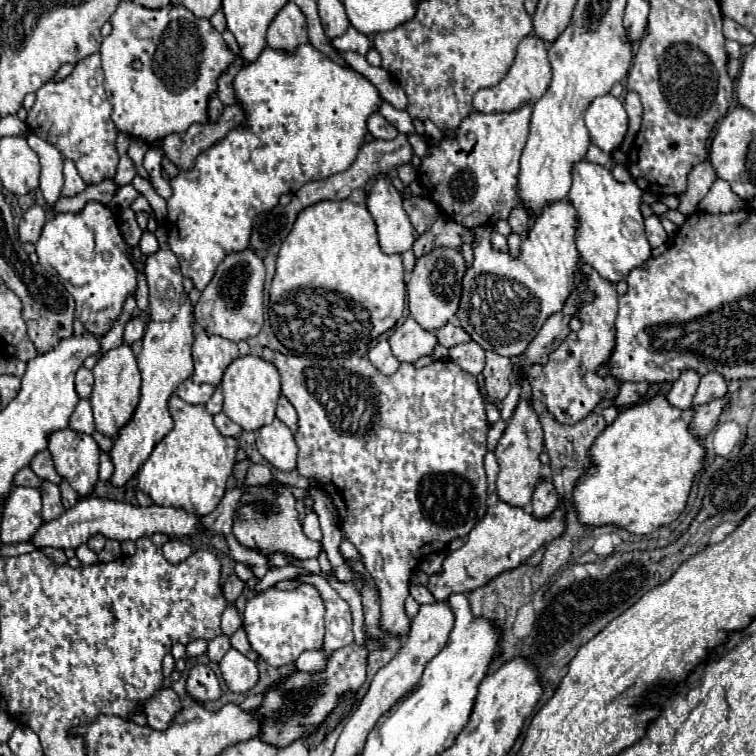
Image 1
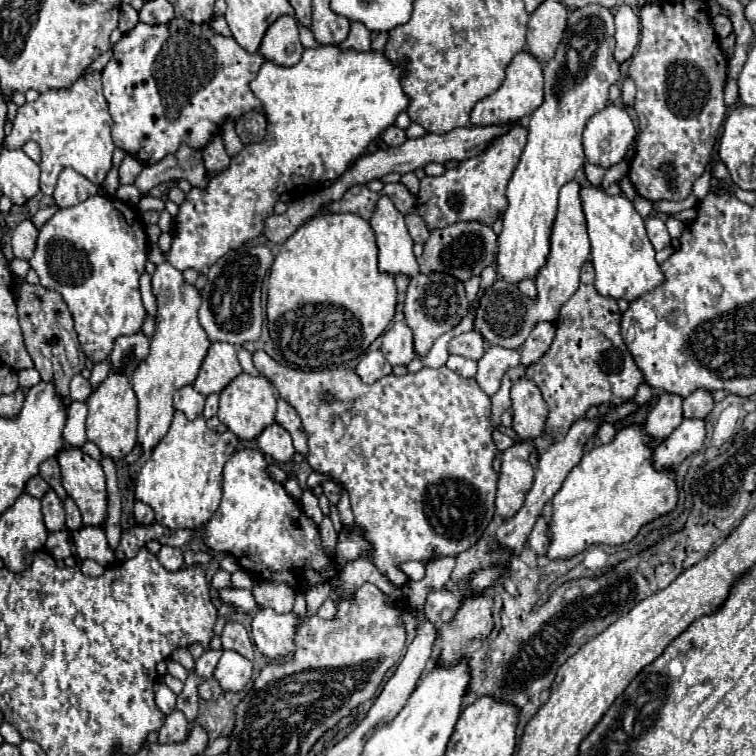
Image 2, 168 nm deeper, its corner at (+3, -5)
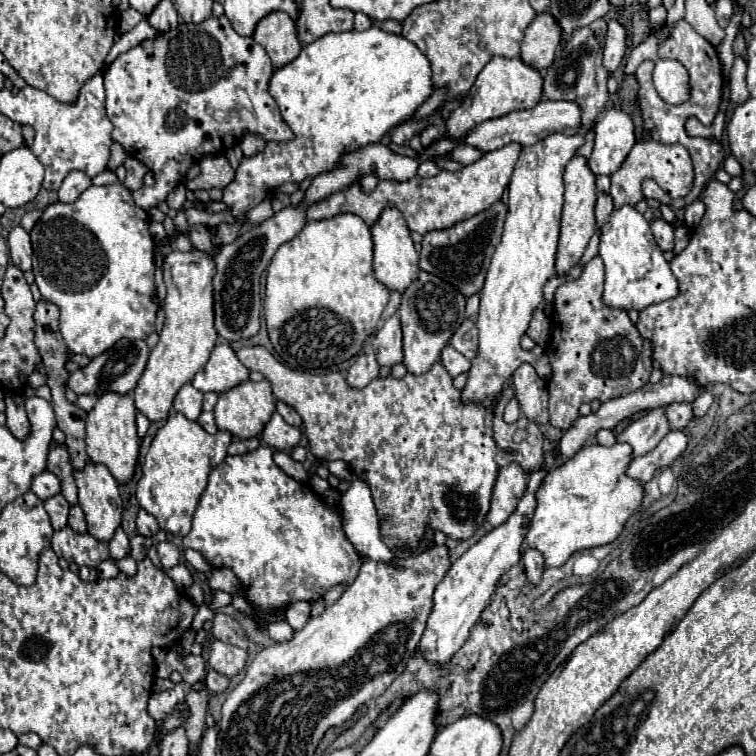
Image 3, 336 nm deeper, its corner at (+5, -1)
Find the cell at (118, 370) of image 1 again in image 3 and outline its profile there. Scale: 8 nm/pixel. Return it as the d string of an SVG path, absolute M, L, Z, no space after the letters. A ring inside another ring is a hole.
M105 392L95 402L93 410L87 412L87 454L91 462L107 466L119 482L127 482L133 476L139 454L139 436L135 430L135 406L129 394Z

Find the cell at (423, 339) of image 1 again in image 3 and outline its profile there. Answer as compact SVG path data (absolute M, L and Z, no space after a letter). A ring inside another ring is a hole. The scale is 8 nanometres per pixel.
M397 316L387 318L385 324L377 330L373 350L381 366L395 366L397 362L403 360L403 334Z

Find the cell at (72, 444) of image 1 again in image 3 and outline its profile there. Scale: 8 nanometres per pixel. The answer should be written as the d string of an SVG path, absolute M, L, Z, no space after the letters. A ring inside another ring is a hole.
M87 462L83 470L73 470L73 478L79 492L79 506L85 512L87 532L97 540L111 540L115 534L115 528L121 524L121 512L123 512L115 478L103 464L93 464L93 462Z

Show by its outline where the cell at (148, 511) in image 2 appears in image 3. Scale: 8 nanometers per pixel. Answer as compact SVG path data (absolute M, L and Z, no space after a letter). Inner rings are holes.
M141 508L141 510L139 510L139 516L137 516L137 530L139 530L139 534L143 534L143 536L151 536L151 534L155 534L155 532L159 530L159 524L157 524L157 520L155 520L153 514L147 514L147 512Z

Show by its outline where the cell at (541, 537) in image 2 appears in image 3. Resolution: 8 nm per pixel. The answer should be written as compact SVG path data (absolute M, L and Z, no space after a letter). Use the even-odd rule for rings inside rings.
M531 548L523 554L523 566L525 566L525 574L533 584L539 584L541 580L541 572L545 568L545 560L543 554L539 554L539 550Z

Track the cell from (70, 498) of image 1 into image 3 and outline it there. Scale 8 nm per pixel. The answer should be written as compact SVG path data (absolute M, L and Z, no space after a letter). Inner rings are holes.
M71 506L71 512L69 512L69 526L71 526L75 532L79 532L79 534L87 532L85 514L83 514L83 510L81 510L79 506Z

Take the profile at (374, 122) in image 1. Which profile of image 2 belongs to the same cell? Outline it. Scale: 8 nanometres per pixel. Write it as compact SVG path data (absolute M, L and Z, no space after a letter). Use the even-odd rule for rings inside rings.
M389 126L389 128L383 132L383 142L385 142L387 146L401 146L405 140L407 140L407 134L405 134L401 128L397 128L397 126Z

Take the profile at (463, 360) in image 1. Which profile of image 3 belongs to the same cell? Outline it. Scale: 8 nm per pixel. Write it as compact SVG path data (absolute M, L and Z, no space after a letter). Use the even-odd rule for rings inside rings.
M451 346L443 348L443 352L441 352L441 364L447 368L447 372L453 378L459 376L459 374L463 374L463 372L469 372L469 368L471 368L471 362L463 354L459 354L455 348L451 348Z

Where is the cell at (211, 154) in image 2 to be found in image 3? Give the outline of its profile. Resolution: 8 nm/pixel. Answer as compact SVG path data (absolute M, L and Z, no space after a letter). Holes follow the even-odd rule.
M209 154L199 160L201 174L187 182L189 190L209 190L209 188L223 188L235 178L233 166L227 162L225 154Z

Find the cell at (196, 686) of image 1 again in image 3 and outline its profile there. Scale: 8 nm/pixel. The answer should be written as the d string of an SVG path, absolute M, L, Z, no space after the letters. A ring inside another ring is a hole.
M209 670L209 672L207 672L205 688L207 688L209 692L213 692L213 694L217 694L217 692L225 692L227 686L229 686L229 678L227 678L227 676L223 676L223 674L215 672L215 670Z

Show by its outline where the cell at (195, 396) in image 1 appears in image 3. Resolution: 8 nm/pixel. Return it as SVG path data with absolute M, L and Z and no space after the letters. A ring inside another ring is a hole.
M185 384L175 400L173 400L173 408L181 414L185 414L189 420L197 420L199 414L201 414L201 400L203 400L203 394L199 390L195 390L191 384Z

